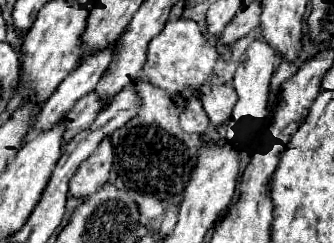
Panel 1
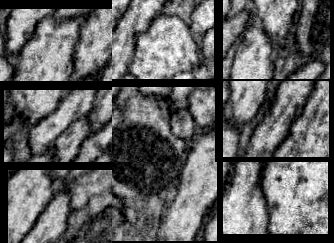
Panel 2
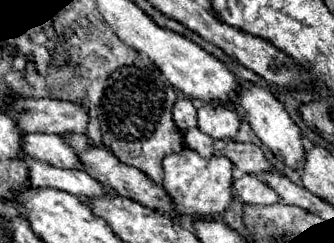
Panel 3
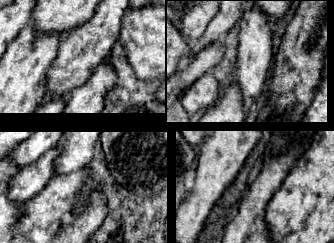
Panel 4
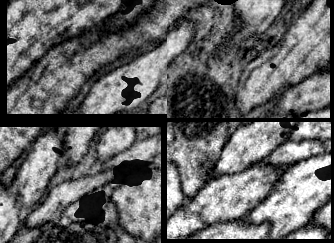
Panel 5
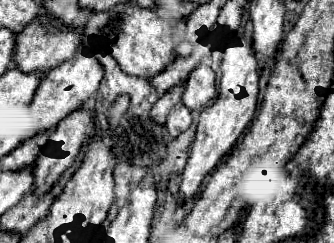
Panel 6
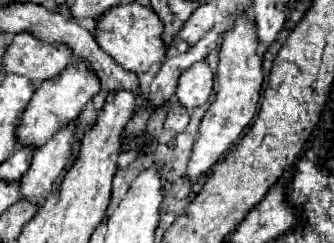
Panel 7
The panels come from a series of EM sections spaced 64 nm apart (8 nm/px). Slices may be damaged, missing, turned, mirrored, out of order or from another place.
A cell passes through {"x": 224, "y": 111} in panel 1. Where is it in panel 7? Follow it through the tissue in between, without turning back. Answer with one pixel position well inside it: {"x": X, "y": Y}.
{"x": 195, "y": 87}

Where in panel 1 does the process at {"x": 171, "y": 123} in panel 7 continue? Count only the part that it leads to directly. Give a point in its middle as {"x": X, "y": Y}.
{"x": 194, "y": 120}

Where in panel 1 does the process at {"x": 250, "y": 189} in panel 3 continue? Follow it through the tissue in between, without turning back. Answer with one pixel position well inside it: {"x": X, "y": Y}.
{"x": 222, "y": 14}

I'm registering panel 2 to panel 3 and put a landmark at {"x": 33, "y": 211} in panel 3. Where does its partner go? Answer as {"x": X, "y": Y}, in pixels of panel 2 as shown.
{"x": 10, "y": 117}

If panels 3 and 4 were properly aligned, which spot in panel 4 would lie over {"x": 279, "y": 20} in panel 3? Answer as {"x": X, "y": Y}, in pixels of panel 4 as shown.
{"x": 323, "y": 165}

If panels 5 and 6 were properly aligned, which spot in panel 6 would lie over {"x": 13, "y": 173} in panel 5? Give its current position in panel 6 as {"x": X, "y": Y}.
{"x": 285, "y": 21}

